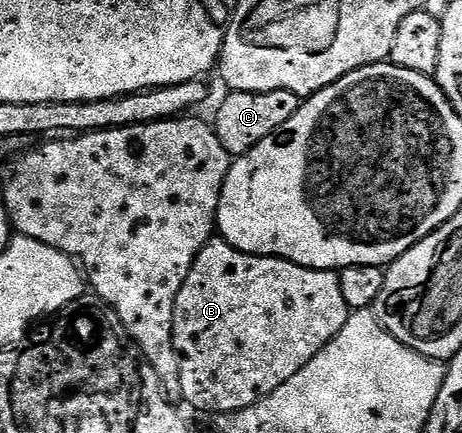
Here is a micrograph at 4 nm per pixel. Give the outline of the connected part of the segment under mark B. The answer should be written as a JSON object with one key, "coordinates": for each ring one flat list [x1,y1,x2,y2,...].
{"coordinates":[[221,237,212,238,193,261,193,269,189,269,189,277,185,277,185,285,181,285,181,293,177,293,175,302,173,345,179,354,179,380,181,381,179,395,189,406,196,407,199,411,208,411,212,417,249,409,265,397,269,397,273,389,281,389,281,385,285,385,289,377,305,369,305,365,309,365,309,361,313,361,313,357,317,357,317,353,321,353,321,349,325,349,325,345,329,345,329,341,333,341,333,337,341,333,348,314,349,308,341,293,341,281,336,272,302,267,291,259,275,259,272,255,250,255,244,251,238,251,236,247,229,245]]}

